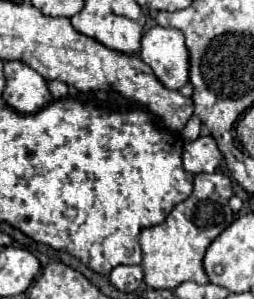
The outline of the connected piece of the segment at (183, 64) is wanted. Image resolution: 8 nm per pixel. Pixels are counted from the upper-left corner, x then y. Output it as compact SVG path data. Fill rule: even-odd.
M153 26L149 32L145 32L141 40L141 52L139 58L151 66L155 76L171 90L179 90L189 82L189 50L185 46L185 34L175 28L163 28Z

